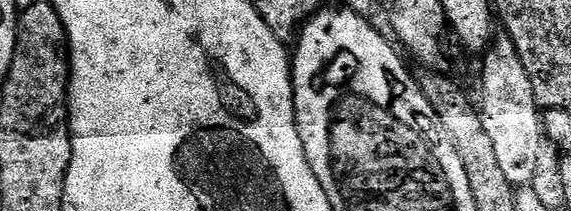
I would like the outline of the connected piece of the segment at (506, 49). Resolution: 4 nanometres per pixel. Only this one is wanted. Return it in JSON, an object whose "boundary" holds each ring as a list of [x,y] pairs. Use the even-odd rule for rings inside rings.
{"boundary":[[[495,37],[481,62],[480,113],[484,132],[488,132],[488,137],[492,139],[504,176],[508,176],[508,180],[516,188],[529,187],[536,176],[540,142],[544,137],[544,118],[532,92],[532,80],[528,80],[528,72],[520,60],[520,52],[516,52],[516,44],[512,44],[508,37]]]}

